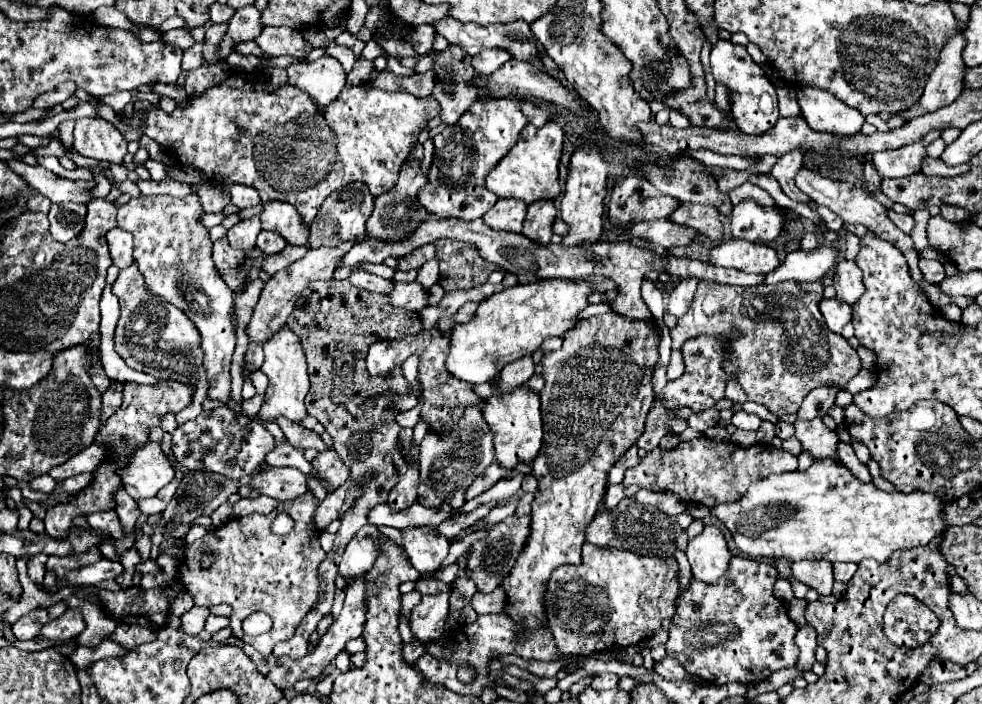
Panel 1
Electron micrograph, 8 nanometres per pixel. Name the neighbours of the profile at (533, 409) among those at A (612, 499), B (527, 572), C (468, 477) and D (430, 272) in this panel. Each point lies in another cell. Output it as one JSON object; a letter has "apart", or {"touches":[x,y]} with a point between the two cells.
{"A":"apart","B":{"touches":[542,426]},"C":{"touches":[491,432]},"D":"apart"}

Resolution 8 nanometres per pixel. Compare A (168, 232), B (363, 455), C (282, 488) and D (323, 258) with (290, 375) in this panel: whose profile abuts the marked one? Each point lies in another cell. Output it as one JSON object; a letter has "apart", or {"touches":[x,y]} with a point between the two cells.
{"A":"apart","B":{"touches":[306,365]},"C":"apart","D":{"touches":[273,334]}}

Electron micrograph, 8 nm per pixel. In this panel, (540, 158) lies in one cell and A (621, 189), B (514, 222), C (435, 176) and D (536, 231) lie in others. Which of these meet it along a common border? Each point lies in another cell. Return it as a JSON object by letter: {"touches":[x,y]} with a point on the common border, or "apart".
{"A":"apart","B":{"touches":[514,198]},"C":{"touches":[498,161]},"D":{"touches":[539,200]}}

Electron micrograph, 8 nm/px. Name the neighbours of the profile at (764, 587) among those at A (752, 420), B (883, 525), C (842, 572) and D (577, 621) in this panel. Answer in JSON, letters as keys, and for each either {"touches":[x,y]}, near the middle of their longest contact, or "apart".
{"A":"apart","B":{"touches":[749,557]},"C":"apart","D":{"touches":[675,605]}}

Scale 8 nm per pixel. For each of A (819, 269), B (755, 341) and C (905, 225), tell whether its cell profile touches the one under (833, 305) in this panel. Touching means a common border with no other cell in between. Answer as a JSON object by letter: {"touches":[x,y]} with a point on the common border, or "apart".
{"A":"apart","B":{"touches":[825,320]},"C":"apart"}

